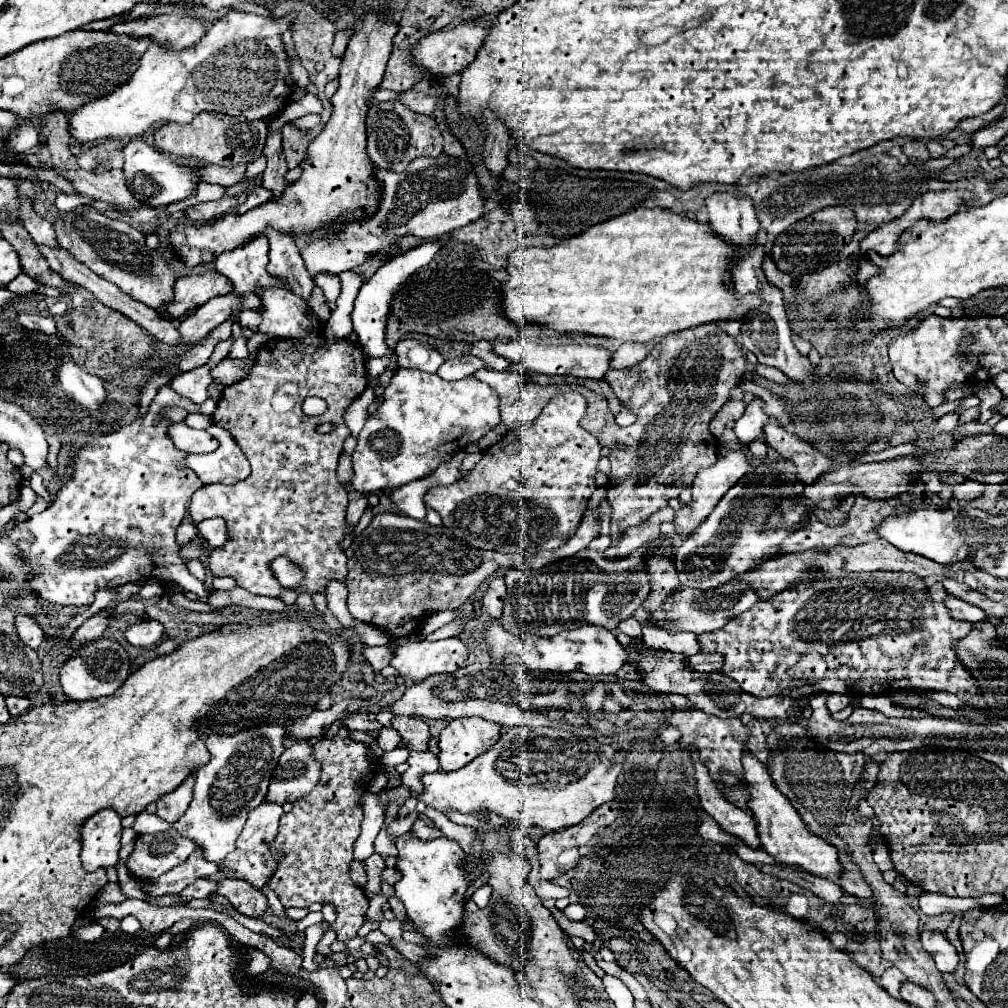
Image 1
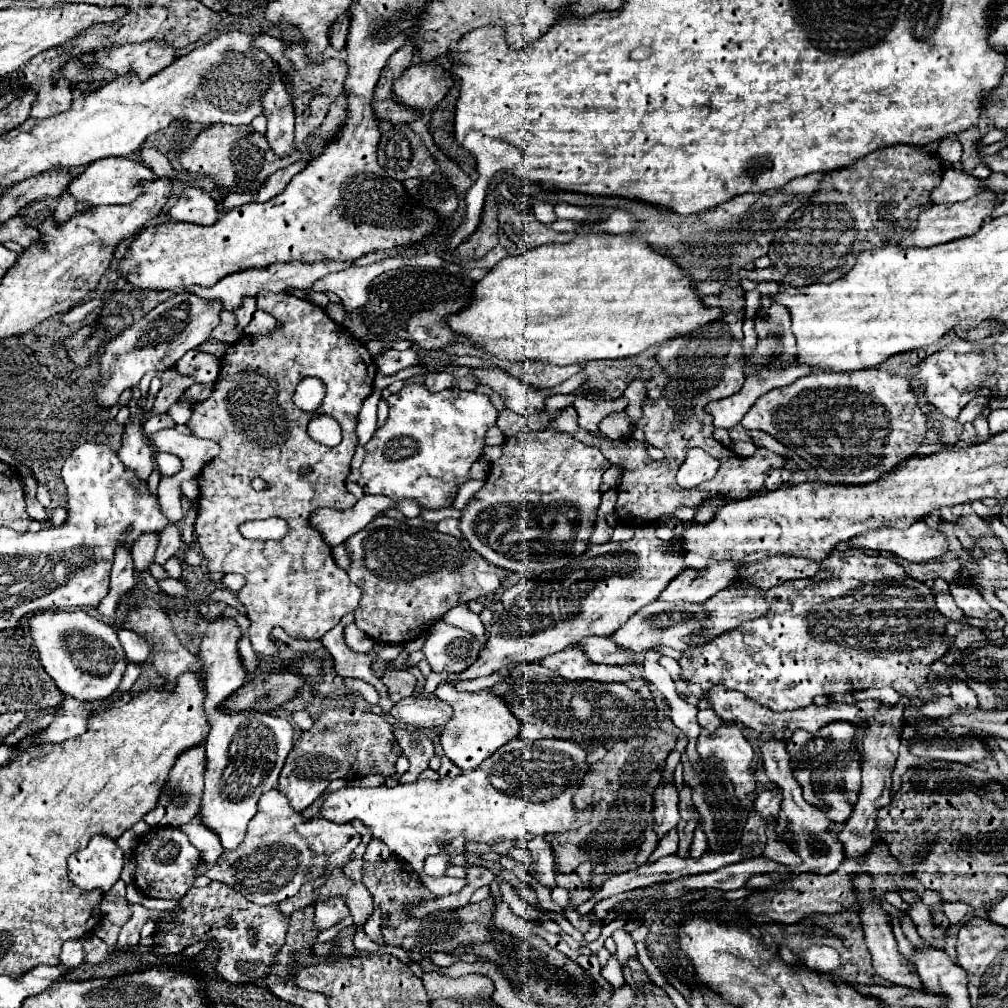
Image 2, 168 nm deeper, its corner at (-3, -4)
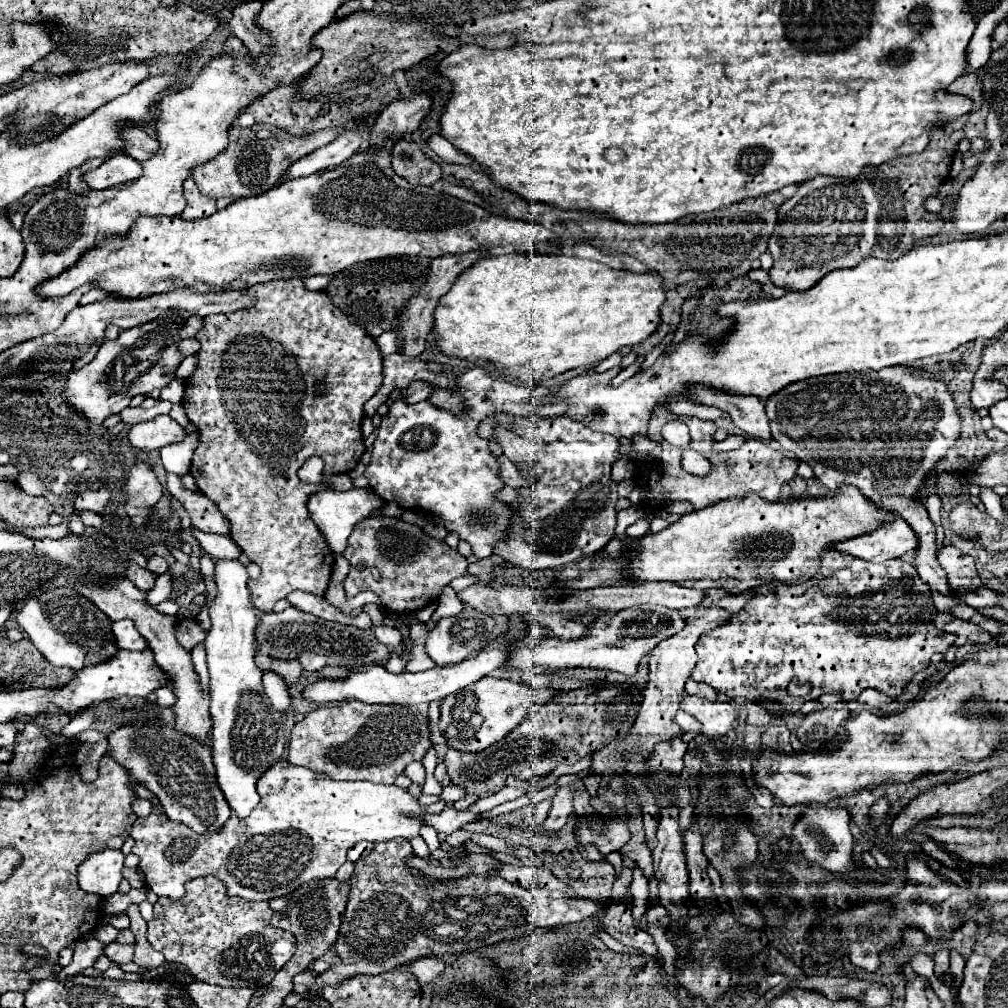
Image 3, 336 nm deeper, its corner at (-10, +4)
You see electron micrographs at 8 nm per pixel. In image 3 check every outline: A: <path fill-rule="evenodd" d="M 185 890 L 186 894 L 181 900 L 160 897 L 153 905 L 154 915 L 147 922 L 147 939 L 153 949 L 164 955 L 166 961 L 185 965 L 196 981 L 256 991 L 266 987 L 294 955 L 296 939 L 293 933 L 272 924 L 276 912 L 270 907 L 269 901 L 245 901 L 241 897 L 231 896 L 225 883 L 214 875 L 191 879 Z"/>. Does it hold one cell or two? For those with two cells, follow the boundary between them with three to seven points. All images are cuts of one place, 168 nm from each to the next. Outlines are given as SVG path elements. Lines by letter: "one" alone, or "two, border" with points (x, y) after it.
A: one

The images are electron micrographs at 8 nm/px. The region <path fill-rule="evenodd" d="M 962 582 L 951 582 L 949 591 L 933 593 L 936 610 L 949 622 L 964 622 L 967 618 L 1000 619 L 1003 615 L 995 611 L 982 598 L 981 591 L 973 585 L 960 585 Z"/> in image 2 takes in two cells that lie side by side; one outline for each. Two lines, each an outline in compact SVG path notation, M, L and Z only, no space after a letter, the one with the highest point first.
M951 582L949 585L949 593L951 593L956 606L966 614L967 618L979 619L1000 619L1003 615L997 610L995 611L982 598L981 591L975 589L973 585L968 584L968 587L960 585L962 582Z
M949 591L940 593L933 593L934 600L936 600L936 610L944 615L949 622L964 622L967 617L962 610L956 606L956 603Z

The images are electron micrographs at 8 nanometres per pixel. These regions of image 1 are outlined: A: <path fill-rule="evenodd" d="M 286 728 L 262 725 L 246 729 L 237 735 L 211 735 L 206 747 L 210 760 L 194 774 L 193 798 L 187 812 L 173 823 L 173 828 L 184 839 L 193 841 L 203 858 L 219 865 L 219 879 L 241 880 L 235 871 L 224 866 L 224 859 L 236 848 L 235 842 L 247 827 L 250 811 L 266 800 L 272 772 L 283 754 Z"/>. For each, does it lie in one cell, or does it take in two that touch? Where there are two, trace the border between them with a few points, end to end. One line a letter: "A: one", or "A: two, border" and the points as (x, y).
A: one

